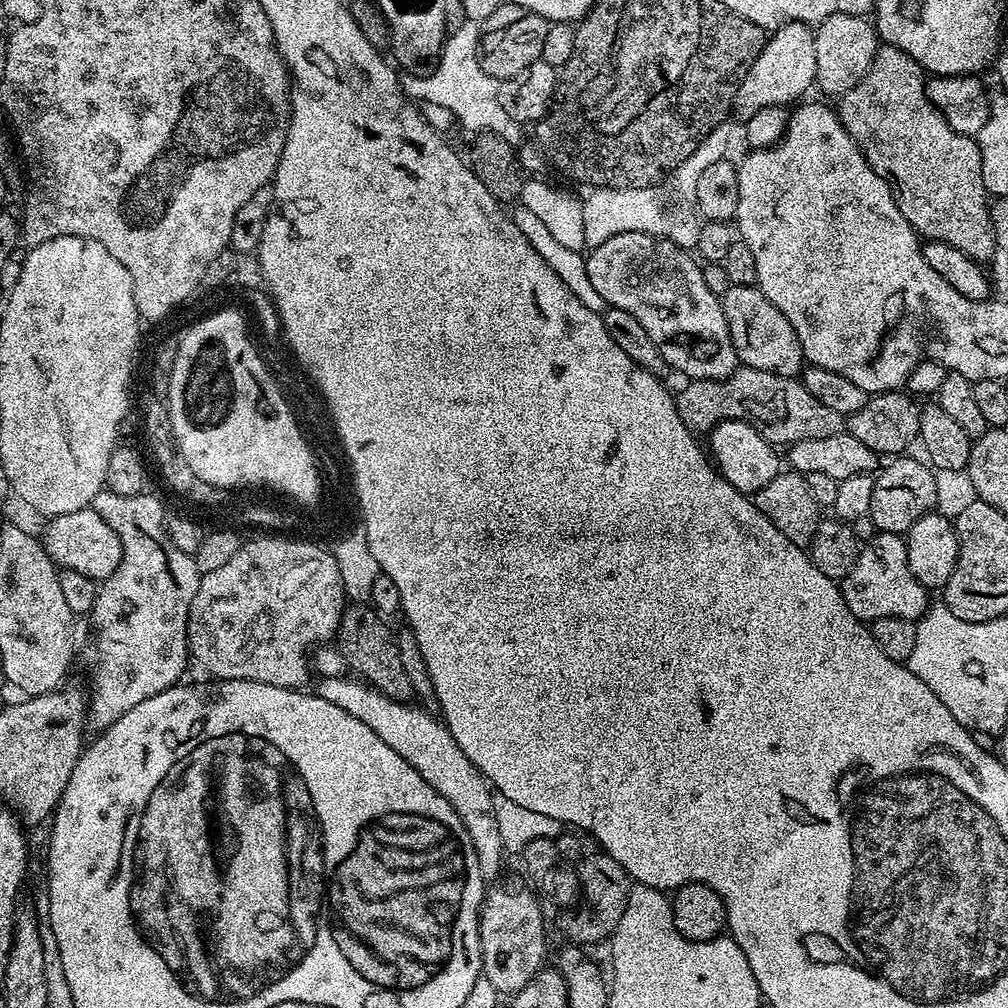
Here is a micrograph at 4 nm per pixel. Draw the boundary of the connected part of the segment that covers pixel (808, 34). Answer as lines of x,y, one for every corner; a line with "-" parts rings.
784,24
765,39
764,49
750,66
746,78
742,78
742,86
738,86
734,112
740,115
741,121
750,119
763,108
795,105
801,99
799,96
815,85
818,66
814,58
815,37
815,31
807,24

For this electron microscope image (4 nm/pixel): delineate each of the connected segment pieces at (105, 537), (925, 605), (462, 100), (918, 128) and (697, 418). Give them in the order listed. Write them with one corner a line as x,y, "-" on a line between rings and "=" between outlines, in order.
91,506
82,510
74,510
70,514
53,516
47,521
42,535
42,543
46,554
61,569
86,574
86,578
103,582
114,574
114,570
122,567
122,542
110,526
106,526
103,518
=
877,532
875,538
867,541
861,547
850,574
844,576
842,591
846,606
850,606
852,613
865,622
871,622
878,618
902,618
903,620
915,622
930,607
930,599
928,600
928,596
930,596
929,589
924,588
922,582
918,582
918,578
914,578
914,574
910,574
908,545
905,537
899,532
=
465,20
458,30
449,33
445,39
439,61
433,67
434,73
430,76
416,76
420,74
406,72
401,75
401,84
409,99
416,102
422,100
450,112
474,134
502,134
507,127
511,127
512,121
502,106
501,83
481,68
479,47
480,24
475,20
=
880,46
870,70
858,86
839,97
838,115
842,126
862,150
866,162
890,186
898,210
910,222
916,235
925,241
937,240
962,250
972,260
985,262
997,255
994,226
990,226
990,195
982,180
982,154
971,136
958,134
928,97
926,73
910,54
897,48
=
740,366
734,375
727,376
724,380
688,380
686,386
688,404
677,403
676,409
682,422
694,434
711,433
717,424
727,420
741,420
754,426
754,430
758,430
758,434
762,434
762,438
766,438
773,446
791,446
806,438
834,438
846,428
845,416
838,414
838,410
830,410
822,402
818,402
818,398
814,398
814,394
810,394
810,390
806,390
799,379
791,376
779,376
766,370

